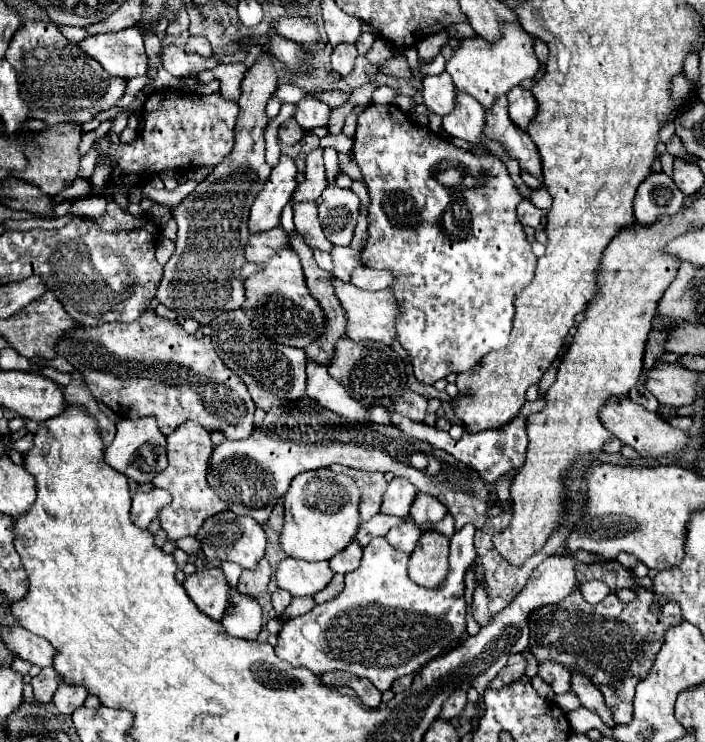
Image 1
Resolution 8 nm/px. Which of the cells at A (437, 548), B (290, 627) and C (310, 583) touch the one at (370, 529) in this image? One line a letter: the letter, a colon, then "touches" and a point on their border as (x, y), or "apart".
A: apart
B: touches (373, 538)
C: apart

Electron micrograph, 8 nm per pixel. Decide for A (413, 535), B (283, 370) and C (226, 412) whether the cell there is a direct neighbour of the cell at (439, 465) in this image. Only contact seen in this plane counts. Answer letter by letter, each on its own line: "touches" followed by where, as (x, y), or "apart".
A: apart
B: touches (286, 404)
C: touches (243, 438)

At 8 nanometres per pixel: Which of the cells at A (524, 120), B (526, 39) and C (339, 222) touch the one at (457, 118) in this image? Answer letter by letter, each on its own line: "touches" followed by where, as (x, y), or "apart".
A: apart
B: touches (473, 99)
C: apart

